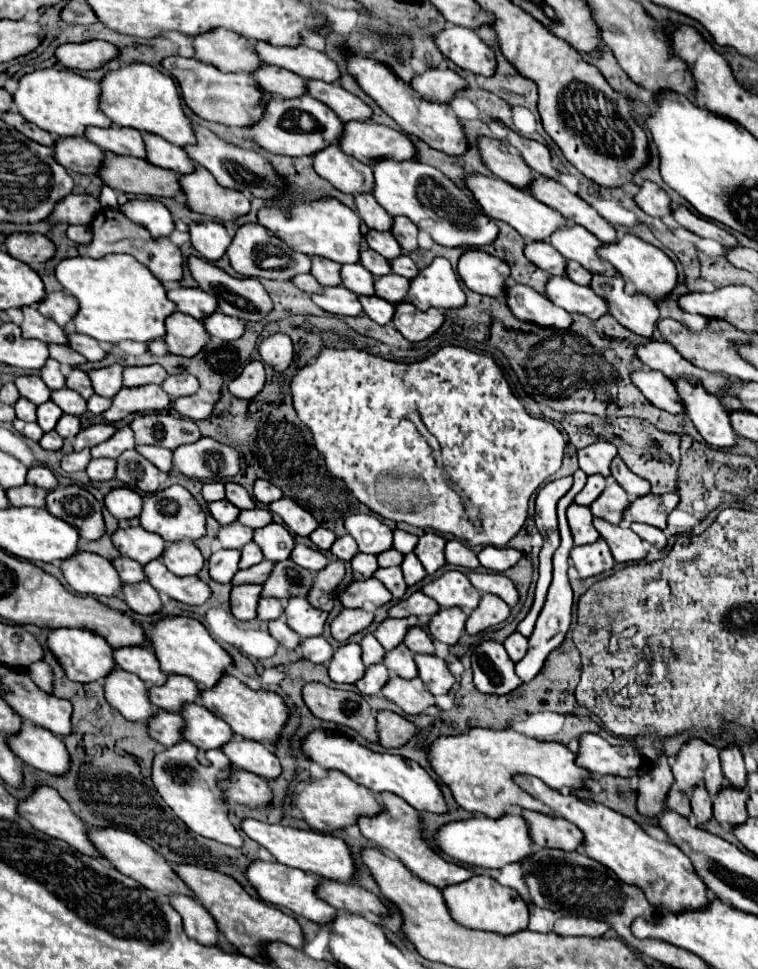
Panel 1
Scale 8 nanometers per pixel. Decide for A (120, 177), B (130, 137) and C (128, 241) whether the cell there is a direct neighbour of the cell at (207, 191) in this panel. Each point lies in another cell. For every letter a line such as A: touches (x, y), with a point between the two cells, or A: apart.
A: touches (178, 184)
B: apart
C: apart

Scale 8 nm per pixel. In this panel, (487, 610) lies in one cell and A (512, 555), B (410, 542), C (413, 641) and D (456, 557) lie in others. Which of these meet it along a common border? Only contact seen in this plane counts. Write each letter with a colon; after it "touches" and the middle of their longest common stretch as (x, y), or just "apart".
A: apart
B: apart
C: apart
D: apart

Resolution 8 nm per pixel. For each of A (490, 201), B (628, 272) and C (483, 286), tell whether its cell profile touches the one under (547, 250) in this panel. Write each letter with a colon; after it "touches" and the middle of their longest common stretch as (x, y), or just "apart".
A: touches (536, 240)
B: apart
C: apart

